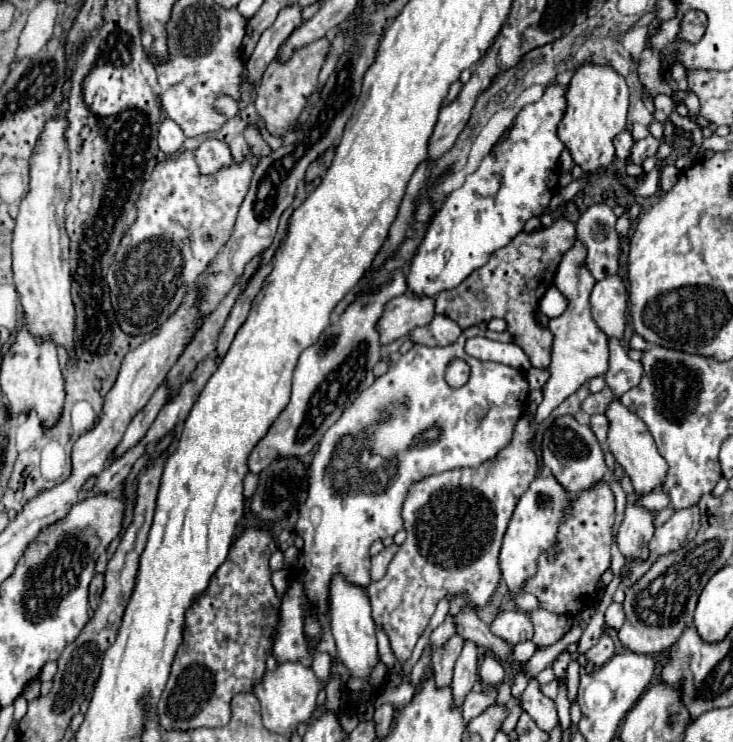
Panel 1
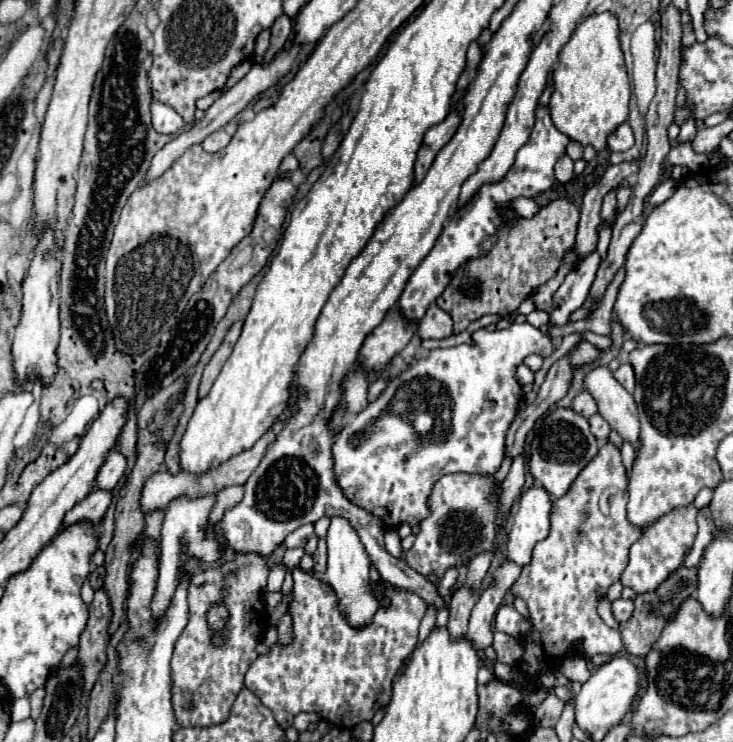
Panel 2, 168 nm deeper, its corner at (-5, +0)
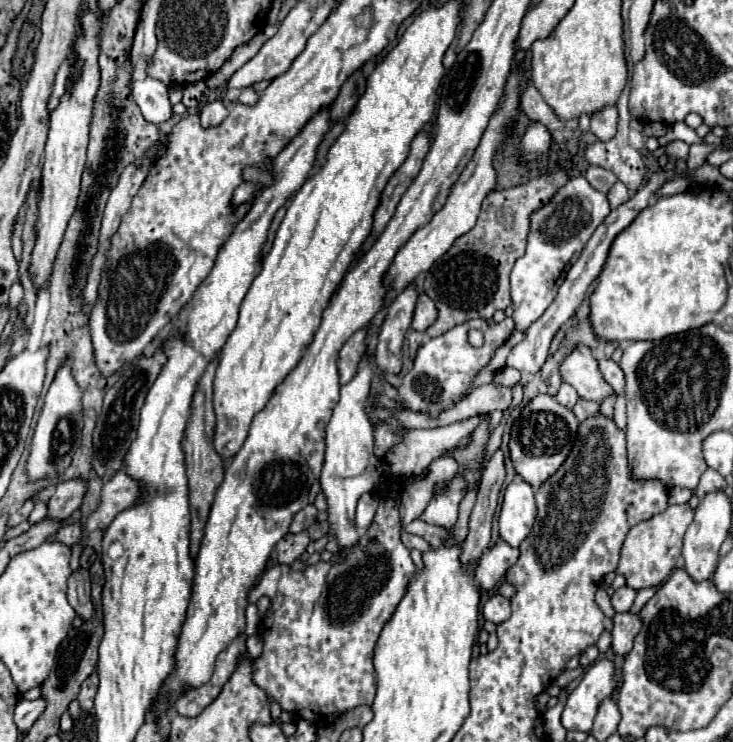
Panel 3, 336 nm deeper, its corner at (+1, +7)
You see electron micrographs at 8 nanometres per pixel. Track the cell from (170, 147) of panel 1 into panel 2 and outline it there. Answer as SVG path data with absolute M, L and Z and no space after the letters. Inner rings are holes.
M152 99L150 111L152 111L152 125L158 133L172 135L172 133L178 133L184 127L182 117L170 105L166 105L158 99Z

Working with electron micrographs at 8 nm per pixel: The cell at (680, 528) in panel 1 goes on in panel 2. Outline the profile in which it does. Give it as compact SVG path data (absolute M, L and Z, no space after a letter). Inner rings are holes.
M694 505L674 509L666 515L662 515L658 521L650 523L642 537L630 547L630 563L622 573L622 585L634 589L636 593L648 593L656 591L660 583L664 583L684 561L688 551L694 545L694 537L698 533L696 525L698 509Z

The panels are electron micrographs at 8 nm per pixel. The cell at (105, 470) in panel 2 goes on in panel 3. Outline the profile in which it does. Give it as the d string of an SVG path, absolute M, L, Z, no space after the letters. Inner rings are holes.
M82 476L72 480L62 480L48 502L48 516L60 518L60 520L68 518L76 508L80 508L86 496L86 490L88 490L88 484L84 482Z

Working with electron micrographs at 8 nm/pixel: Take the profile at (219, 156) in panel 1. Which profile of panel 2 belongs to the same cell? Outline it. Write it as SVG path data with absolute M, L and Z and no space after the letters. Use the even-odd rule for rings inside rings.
M218 129L218 131L214 131L212 135L208 135L206 139L204 139L204 143L202 143L202 147L206 149L206 151L220 151L222 147L226 147L230 143L230 135L228 135L228 131L226 129Z

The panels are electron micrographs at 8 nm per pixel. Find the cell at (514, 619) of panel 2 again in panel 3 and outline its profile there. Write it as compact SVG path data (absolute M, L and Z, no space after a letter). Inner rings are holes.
M492 594L486 602L484 602L484 608L482 608L482 614L486 620L494 622L494 624L500 624L504 620L510 618L510 600L500 596L500 594Z

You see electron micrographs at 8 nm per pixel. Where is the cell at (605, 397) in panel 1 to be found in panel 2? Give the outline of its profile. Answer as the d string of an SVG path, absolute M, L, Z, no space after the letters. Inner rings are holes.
M580 391L576 395L576 399L572 401L572 409L584 417L592 417L596 413L596 403L592 399L592 395L588 395L588 391Z

